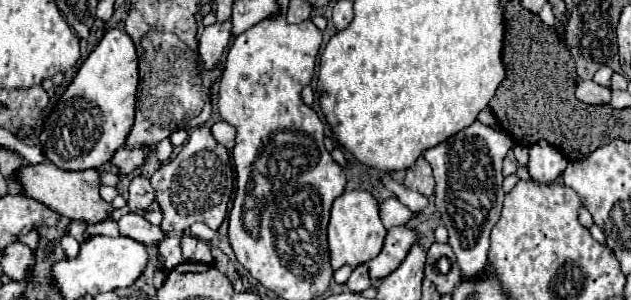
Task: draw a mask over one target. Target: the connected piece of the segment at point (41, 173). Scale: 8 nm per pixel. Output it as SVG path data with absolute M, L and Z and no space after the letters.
M51 163L25 165L23 173L19 173L19 181L23 181L23 189L27 189L27 197L43 203L45 207L65 215L69 219L83 219L89 225L103 221L111 211L111 203L99 197L99 173L95 169L87 171L63 171Z

